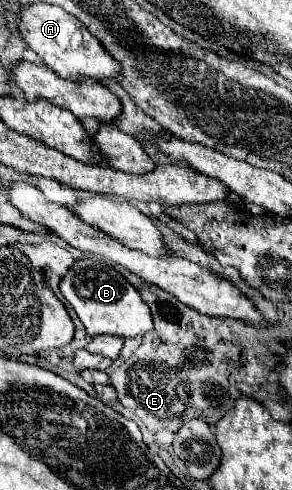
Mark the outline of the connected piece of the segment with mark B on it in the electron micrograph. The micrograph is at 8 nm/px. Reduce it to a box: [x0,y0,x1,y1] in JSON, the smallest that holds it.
[60,253,154,337]

